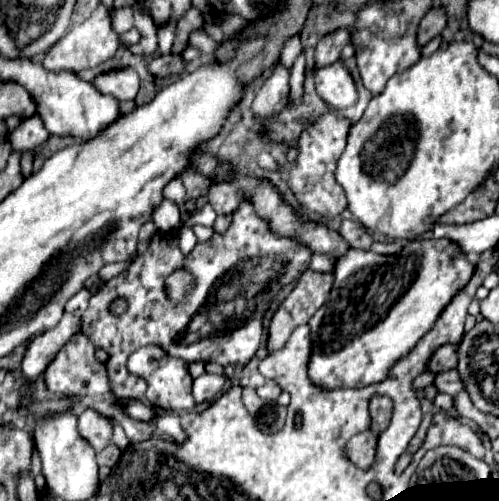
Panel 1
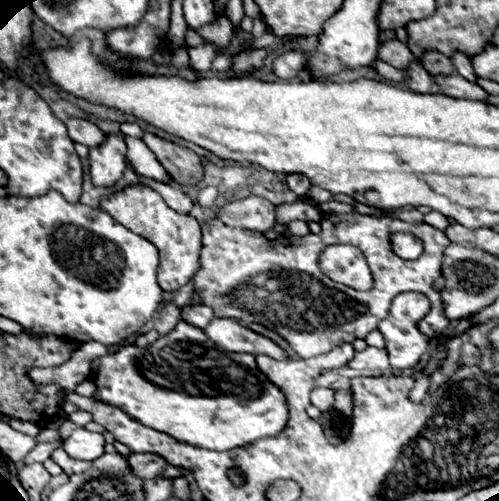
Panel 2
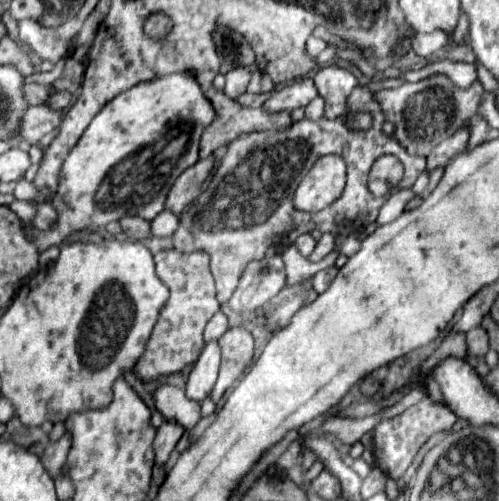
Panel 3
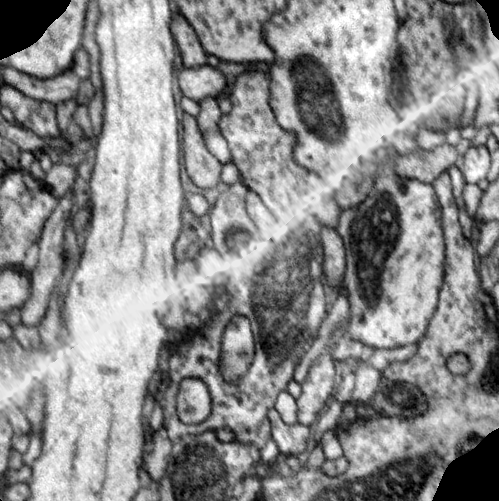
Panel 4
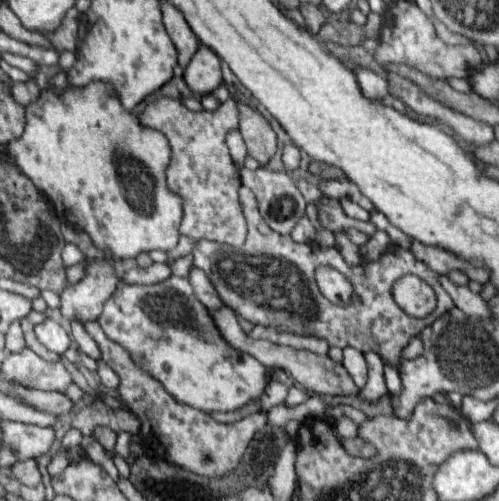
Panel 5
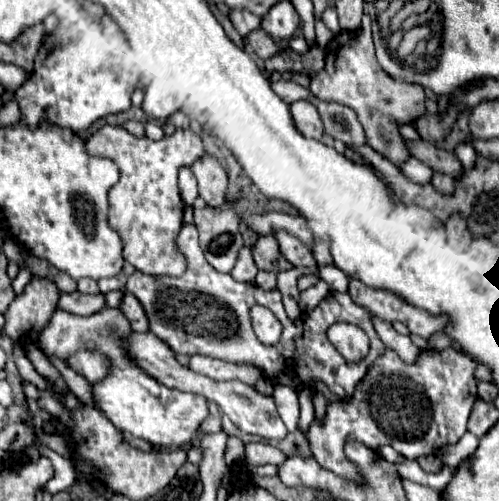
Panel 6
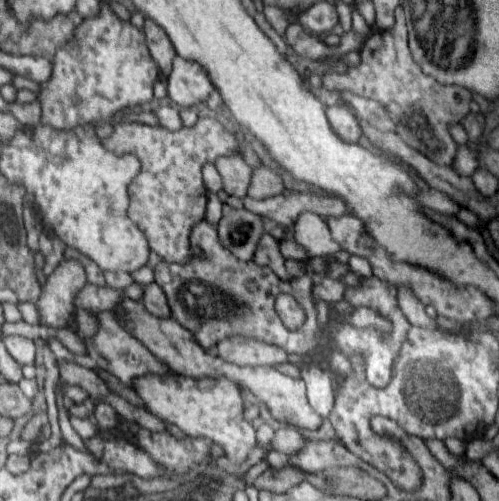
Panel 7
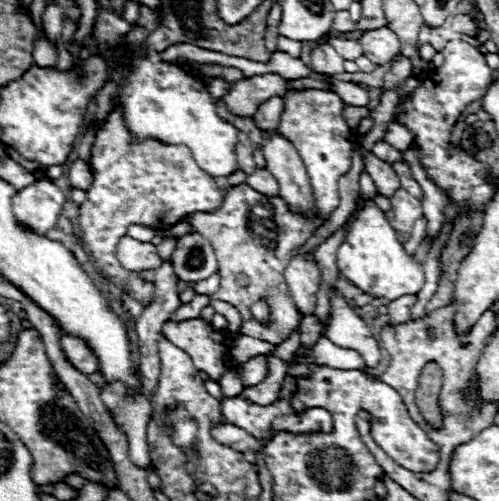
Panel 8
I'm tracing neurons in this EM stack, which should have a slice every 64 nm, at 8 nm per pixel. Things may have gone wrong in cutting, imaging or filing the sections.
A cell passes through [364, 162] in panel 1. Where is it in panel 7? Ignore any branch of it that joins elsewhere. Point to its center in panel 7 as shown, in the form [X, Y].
[82, 190]

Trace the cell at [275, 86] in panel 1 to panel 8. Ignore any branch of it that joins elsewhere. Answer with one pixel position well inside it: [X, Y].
[135, 256]

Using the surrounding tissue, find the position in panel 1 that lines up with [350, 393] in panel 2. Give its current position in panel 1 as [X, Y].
[243, 403]

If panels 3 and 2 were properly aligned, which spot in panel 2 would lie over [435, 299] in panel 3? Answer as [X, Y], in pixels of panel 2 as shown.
[386, 114]

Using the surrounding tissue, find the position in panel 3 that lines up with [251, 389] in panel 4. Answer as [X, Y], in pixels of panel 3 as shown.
[330, 144]

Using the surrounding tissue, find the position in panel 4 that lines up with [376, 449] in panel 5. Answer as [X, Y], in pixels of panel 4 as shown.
[331, 479]

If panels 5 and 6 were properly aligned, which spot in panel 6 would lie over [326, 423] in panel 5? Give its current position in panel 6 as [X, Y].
[253, 462]

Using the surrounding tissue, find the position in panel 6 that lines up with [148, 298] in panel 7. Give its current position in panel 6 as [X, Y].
[120, 308]

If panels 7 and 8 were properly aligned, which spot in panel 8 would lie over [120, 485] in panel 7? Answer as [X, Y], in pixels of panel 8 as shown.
[451, 167]

